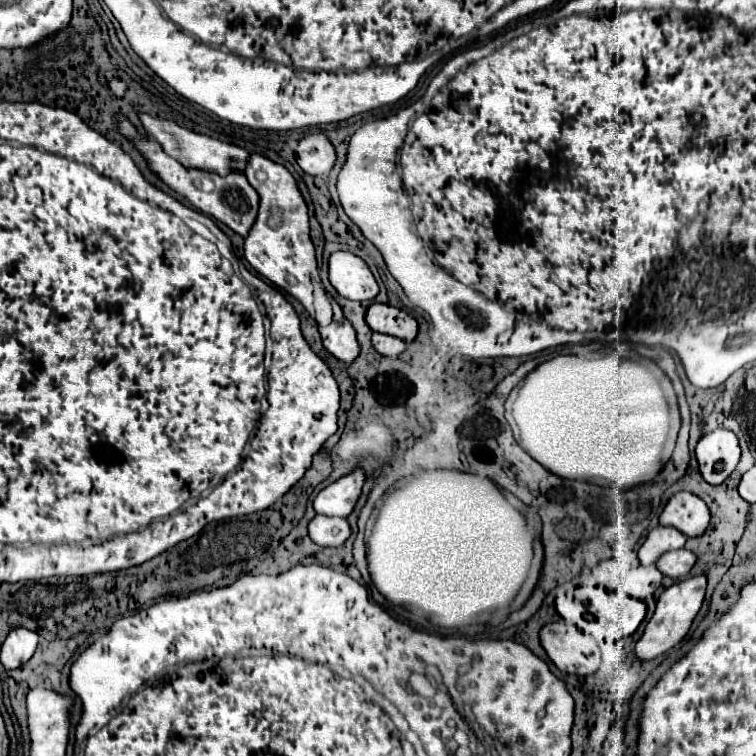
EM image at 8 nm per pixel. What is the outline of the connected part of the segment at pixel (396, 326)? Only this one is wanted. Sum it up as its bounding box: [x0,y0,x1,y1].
[366,304,418,342]

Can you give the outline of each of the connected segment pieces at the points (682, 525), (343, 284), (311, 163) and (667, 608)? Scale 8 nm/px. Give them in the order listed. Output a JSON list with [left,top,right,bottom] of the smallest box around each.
[[660,492,710,538],[330,252,378,300],[296,134,336,176],[634,574,706,662]]

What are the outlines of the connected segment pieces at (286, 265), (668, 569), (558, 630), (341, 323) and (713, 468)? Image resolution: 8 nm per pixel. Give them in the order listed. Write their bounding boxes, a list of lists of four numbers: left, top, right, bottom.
[[244,154,320,316],[656,548,696,578],[540,624,602,676],[318,296,360,364],[696,428,740,484]]

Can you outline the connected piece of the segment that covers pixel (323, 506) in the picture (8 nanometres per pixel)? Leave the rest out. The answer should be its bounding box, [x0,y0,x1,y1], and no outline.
[314,468,366,518]

